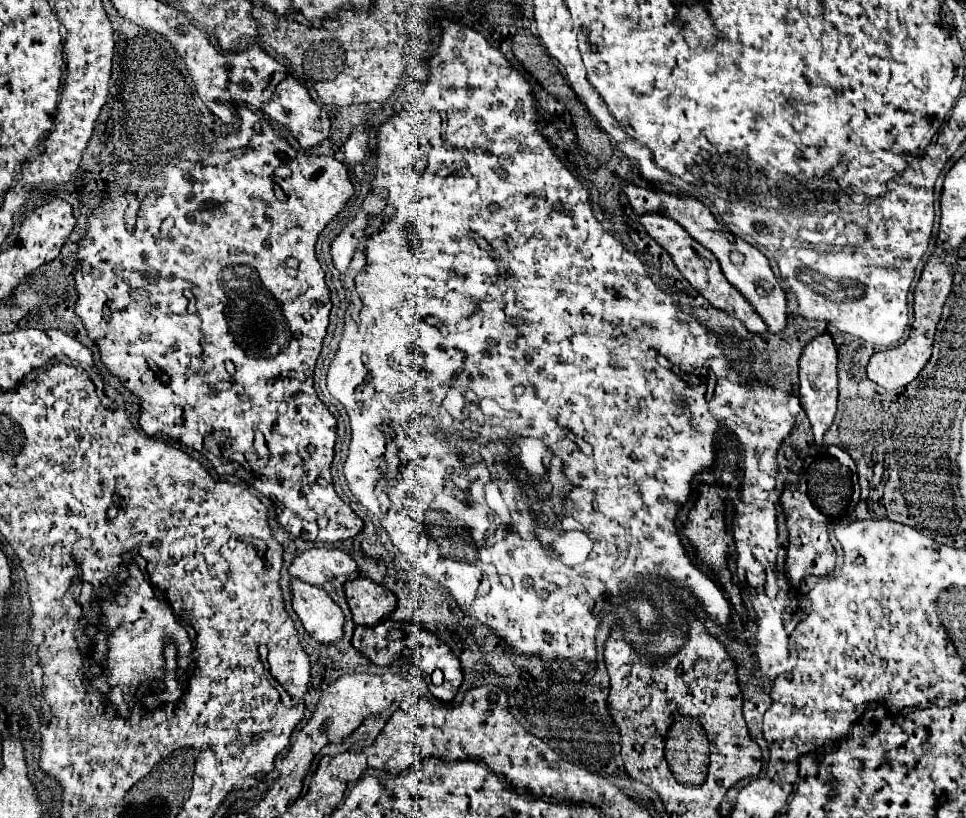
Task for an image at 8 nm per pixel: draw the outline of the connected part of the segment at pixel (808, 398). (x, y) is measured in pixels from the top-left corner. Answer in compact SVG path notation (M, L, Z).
M830 334L816 336L806 344L800 358L800 402L812 424L814 440L822 440L824 432L832 426L836 404L838 404L838 350Z

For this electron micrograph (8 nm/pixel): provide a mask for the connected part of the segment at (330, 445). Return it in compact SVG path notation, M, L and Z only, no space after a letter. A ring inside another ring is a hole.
M238 102L236 104L236 116L240 118L238 120L238 124L236 126L228 126L228 128L232 128L232 132L230 134L222 134L220 138L216 138L216 148L210 148L210 150L204 150L204 152L196 152L196 150L188 150L188 154L180 154L180 158L178 158L178 162L170 162L170 164L166 164L166 166L156 166L156 168L152 168L152 170L148 170L146 174L140 174L136 168L132 168L128 162L120 162L118 164L118 180L114 182L114 184L110 184L108 186L108 192L110 192L110 198L104 198L102 200L102 204L98 206L98 208L94 208L94 214L90 216L90 228L88 228L88 232L86 232L86 236L82 238L82 242L80 242L80 250L78 250L78 258L80 258L80 268L78 268L78 272L76 272L76 290L78 290L78 302L76 302L76 314L80 316L80 320L84 322L84 326L86 326L86 330L88 330L88 334L92 336L92 340L98 344L98 348L100 348L100 356L102 356L102 362L104 362L104 366L114 374L114 376L118 376L120 378L120 382L128 388L128 390L132 390L134 394L138 394L138 398L140 398L140 404L142 404L142 414L140 414L140 426L142 426L142 430L148 434L148 436L156 436L156 434L166 434L166 436L170 436L170 438L174 438L174 440L178 440L178 442L182 442L184 446L188 446L188 448L194 448L196 452L200 452L200 454L204 454L206 458L208 458L208 462L216 468L216 472L220 474L220 476L226 476L228 472L226 472L226 464L232 464L232 460L228 458L228 454L226 451L231 452L241 452L246 456L246 462L252 466L252 470L260 470L260 474L264 474L266 472L266 476L268 476L268 482L270 482L270 492L282 502L284 505L284 513L283 515L287 517L277 517L277 521L283 526L292 536L296 538L301 538L302 540L312 540L312 542L338 542L338 540L348 540L348 538L354 538L360 530L362 530L362 520L350 510L350 506L334 492L334 486L332 486L332 476L330 476L330 464L332 464L332 458L334 458L334 442L336 442L336 418L330 414L330 410L326 408L326 404L316 396L316 392L314 392L314 386L312 386L312 372L314 372L314 364L316 364L316 358L320 356L320 350L322 350L322 340L324 340L324 334L326 334L326 328L328 328L328 314L330 314L330 308L332 308L332 304L330 304L330 292L328 292L328 288L326 288L326 282L324 282L324 270L322 270L322 266L320 266L320 262L318 262L318 258L316 258L316 250L314 250L314 246L316 246L316 240L318 240L318 236L320 236L320 232L326 228L326 224L334 218L334 216L338 216L342 210L344 210L344 204L352 198L352 194L354 194L354 186L350 184L350 178L348 178L348 170L346 170L346 166L342 164L342 162L338 162L338 160L334 160L334 158L326 158L326 156L316 156L316 154L306 154L306 152L296 152L280 134L276 134L274 130L272 130L272 126L270 126L270 122L264 118L264 114L260 114L260 110L252 110L252 108L246 108L246 106L254 104L242 104L242 102ZM184 292L192 292L194 294L194 300L196 300L196 312L194 314L188 314L188 298L186 298L186 294ZM104 308L108 308L110 310L110 318L106 320L104 318ZM148 360L154 360L160 368L162 368L162 372L166 372L168 376L170 376L170 380L168 380L168 384L164 384L162 380L156 380L156 376L154 376L154 372L150 370L150 366L148 366ZM226 360L232 360L234 364L236 364L236 374L234 376L230 376L228 372L226 372L226 368L224 368L224 362ZM222 382L226 382L228 384L228 388L224 388L224 390L216 390L216 386L218 384L222 384ZM222 430L226 430L226 432L230 432L230 440L227 444L220 448L220 456L214 456L212 452L202 452L204 450L204 438L206 436L212 436L212 434L216 434L216 432L222 432ZM256 432L262 432L264 434L264 440L266 440L266 446L268 446L268 452L270 452L270 458L266 460L266 464L264 462L260 462L258 460L258 456L254 456L254 452L252 452L252 448L250 448L250 444L252 444L252 440L254 440L254 434Z

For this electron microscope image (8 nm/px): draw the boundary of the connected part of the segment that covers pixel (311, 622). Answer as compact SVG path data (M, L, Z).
M300 578L290 580L292 608L302 620L306 632L324 644L336 642L342 636L344 614L340 606L322 590Z

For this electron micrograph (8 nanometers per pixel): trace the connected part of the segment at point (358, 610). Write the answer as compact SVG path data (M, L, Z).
M348 580L344 584L344 594L356 624L376 626L396 608L396 596L372 580Z

